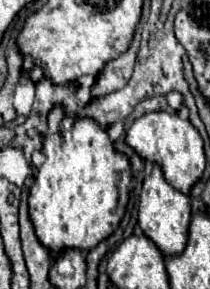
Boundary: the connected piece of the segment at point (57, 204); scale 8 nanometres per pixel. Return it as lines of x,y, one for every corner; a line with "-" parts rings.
54,107
48,113
48,133
44,139
46,161
40,165
34,185
30,189
28,207
30,219
40,243
56,253
64,247
76,247
90,251
102,239
112,233
112,225
118,221
118,177
130,175
128,157
114,151
112,141
104,127
92,119
78,119
72,131
62,129
64,109

